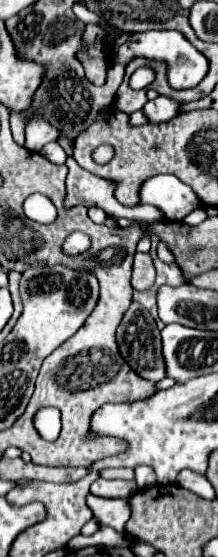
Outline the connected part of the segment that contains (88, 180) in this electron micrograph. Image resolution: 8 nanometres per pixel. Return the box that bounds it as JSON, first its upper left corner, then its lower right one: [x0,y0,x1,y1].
[64,157,164,221]

